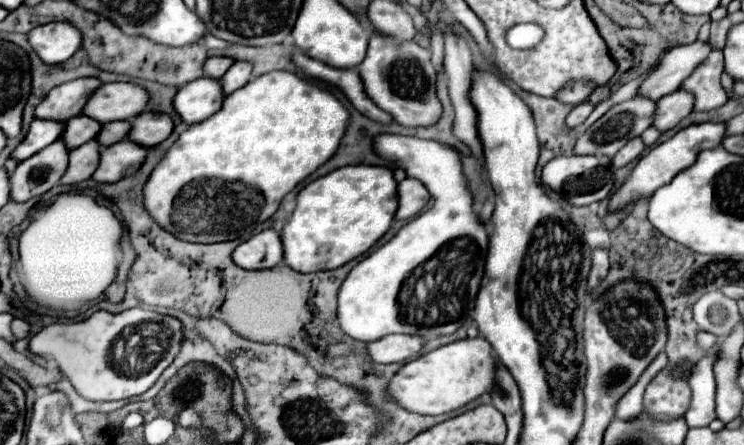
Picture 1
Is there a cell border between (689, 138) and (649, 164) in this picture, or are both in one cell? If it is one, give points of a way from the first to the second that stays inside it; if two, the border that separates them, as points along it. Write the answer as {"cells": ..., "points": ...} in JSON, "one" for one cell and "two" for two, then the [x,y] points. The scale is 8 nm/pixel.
{"cells":"one","points":[[671,144]]}

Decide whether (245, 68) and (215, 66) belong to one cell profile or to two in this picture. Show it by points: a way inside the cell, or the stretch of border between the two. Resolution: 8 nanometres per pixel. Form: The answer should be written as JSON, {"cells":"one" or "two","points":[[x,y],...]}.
{"cells":"two","points":[[219,80],[224,76],[224,73],[226,73],[226,71],[235,62]]}

